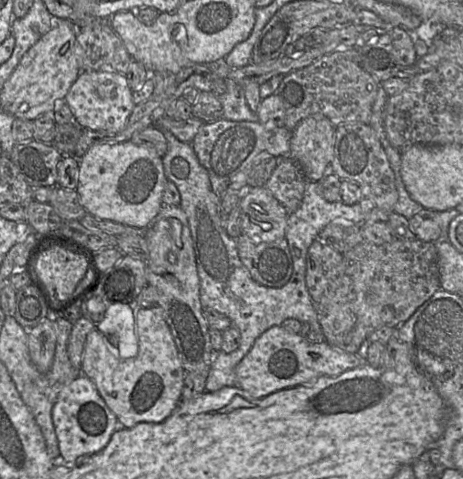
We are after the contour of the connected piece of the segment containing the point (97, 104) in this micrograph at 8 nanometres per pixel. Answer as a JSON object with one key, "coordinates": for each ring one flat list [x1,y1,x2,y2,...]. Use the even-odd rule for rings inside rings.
{"coordinates":[[105,70,81,71,65,96,65,102,74,115,74,121,81,128,92,131,121,132,135,107,126,76]]}

